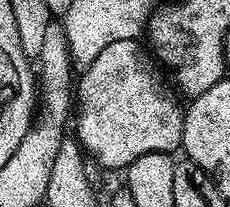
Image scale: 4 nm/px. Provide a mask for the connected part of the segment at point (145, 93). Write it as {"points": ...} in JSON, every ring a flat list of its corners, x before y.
{"points":[[117,40,117,44,109,44,109,48,101,51,101,56,97,56,97,60,93,60,93,64,89,64,77,78,77,112,79,108,79,115,77,113,73,118,73,126,75,122,75,130,73,130,74,137,78,138,79,145,83,147,84,151,94,161,100,162,108,172,122,171,129,164,133,164,133,160,137,160,137,156,145,156,149,152,161,152,162,154,171,154,178,151,183,145,183,116,185,113,184,107,179,107,180,99,169,89,168,83,162,82,159,79,160,71,157,69,156,63,153,61,152,55,148,53,142,45,136,40]]}

